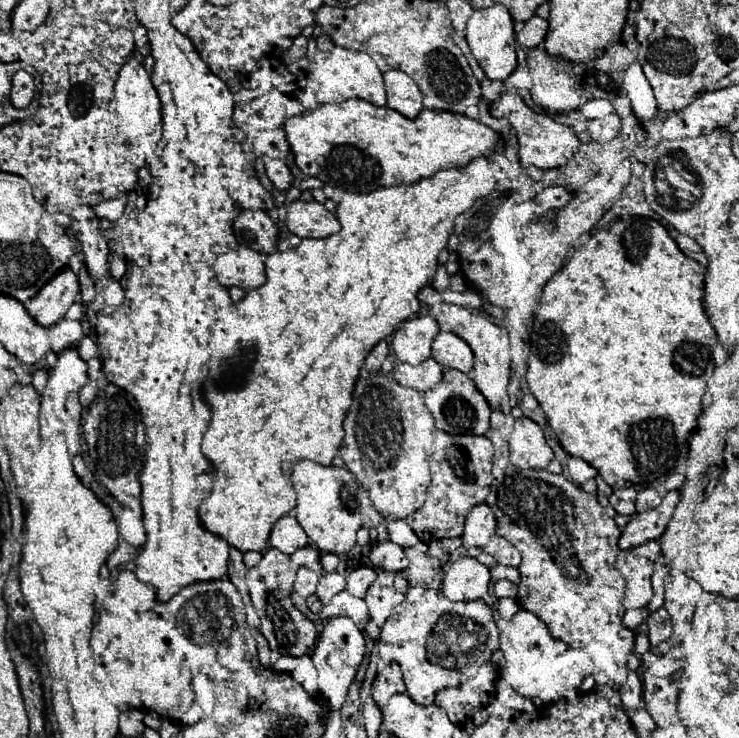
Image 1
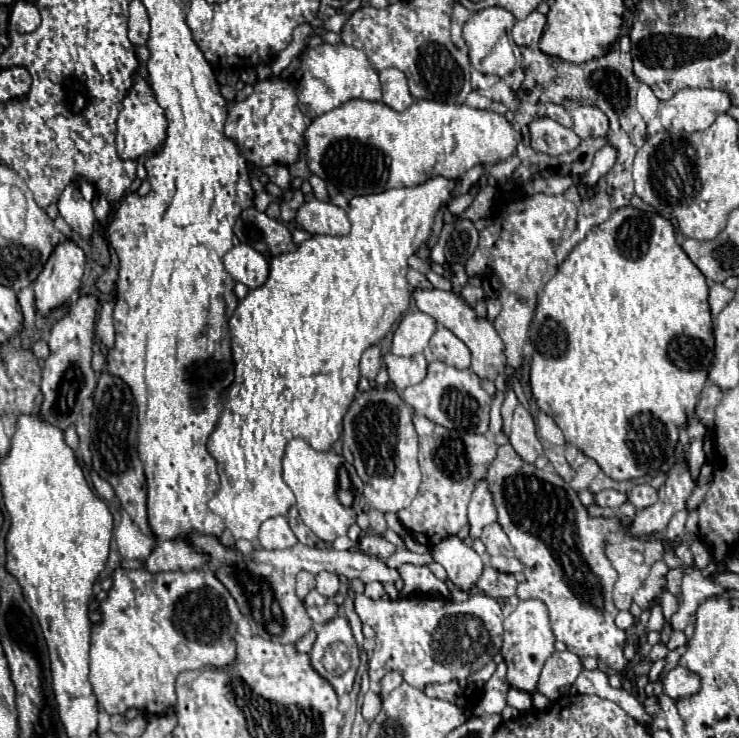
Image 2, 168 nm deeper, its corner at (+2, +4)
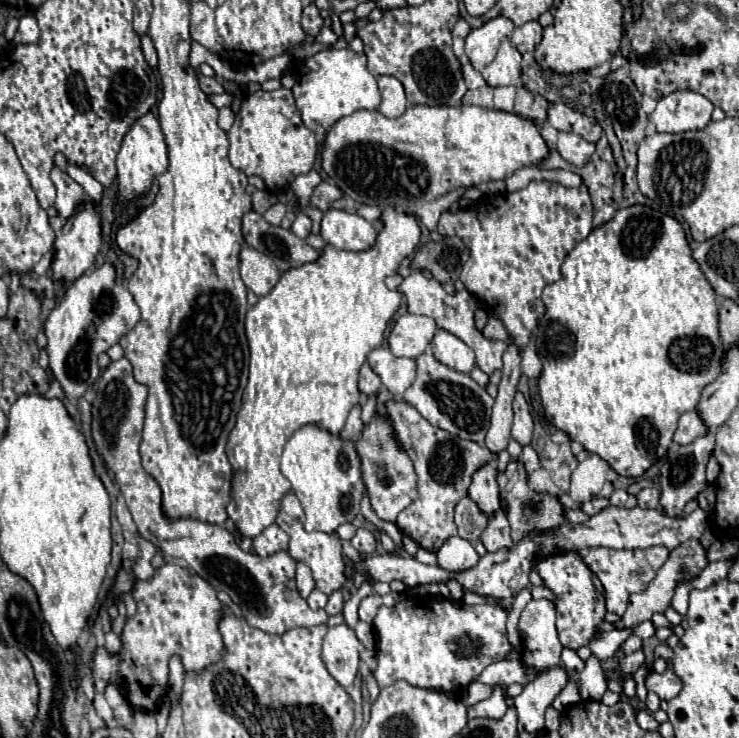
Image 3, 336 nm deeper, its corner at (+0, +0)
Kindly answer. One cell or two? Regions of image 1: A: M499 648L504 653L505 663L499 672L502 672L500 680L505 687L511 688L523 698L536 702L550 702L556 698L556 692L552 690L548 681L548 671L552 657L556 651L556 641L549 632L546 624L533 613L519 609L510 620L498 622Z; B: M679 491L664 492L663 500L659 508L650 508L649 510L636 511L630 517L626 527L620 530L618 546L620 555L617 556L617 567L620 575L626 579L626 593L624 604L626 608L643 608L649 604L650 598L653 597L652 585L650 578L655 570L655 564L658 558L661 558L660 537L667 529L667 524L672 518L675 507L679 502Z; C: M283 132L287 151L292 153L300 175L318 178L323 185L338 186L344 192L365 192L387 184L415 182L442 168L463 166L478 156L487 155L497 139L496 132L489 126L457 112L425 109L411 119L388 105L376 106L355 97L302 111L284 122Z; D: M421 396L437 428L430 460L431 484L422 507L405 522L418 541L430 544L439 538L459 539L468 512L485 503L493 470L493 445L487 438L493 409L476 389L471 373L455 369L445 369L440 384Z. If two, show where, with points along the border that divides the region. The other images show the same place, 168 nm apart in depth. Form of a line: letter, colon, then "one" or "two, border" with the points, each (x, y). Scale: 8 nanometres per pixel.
A: one
B: two, border (657, 539), (647, 539), (621, 551)
C: one
D: two, border (437, 431), (445, 431), (451, 435), (464, 433), (486, 435)

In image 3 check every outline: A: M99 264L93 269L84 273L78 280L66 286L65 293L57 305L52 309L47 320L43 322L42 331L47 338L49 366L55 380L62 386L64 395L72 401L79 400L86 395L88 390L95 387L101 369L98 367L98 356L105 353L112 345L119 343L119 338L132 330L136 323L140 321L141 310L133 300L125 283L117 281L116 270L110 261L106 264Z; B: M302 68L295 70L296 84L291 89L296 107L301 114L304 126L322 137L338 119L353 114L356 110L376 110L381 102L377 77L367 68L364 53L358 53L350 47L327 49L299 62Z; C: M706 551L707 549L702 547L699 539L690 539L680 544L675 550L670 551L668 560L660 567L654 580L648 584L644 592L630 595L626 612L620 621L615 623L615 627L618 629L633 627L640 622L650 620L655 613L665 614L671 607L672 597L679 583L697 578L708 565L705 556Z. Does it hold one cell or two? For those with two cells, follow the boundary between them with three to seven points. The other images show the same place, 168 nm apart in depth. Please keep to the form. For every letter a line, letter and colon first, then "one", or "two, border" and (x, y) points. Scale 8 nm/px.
A: one
B: one
C: one

